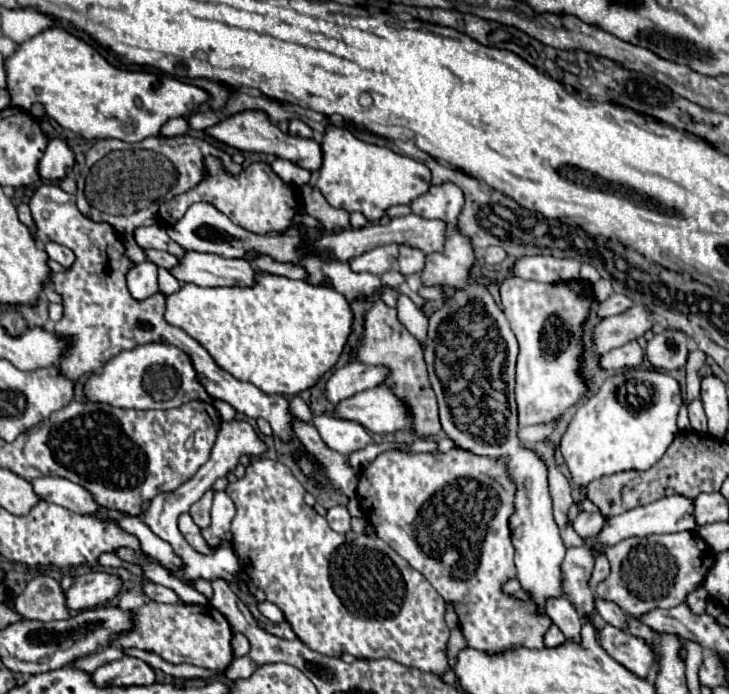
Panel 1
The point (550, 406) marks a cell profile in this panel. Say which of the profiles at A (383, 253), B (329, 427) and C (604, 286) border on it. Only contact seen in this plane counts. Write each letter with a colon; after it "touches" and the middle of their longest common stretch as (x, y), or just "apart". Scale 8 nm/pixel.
A: apart
B: apart
C: touches (592, 294)

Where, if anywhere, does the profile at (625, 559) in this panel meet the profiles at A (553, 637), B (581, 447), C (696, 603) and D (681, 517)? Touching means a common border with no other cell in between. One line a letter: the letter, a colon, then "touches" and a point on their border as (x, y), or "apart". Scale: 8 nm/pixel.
A: apart
B: apart
C: touches (692, 591)
D: touches (647, 535)

